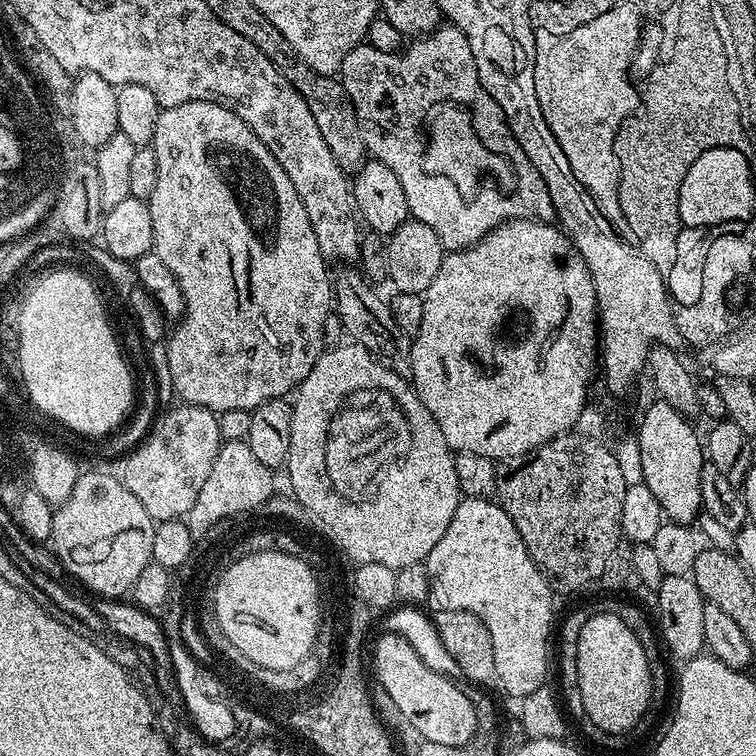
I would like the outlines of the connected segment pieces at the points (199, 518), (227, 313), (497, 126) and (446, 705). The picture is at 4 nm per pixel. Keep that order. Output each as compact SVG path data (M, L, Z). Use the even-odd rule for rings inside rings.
M226 440L221 443L218 450L218 458L214 458L214 466L210 469L210 474L206 478L206 483L202 486L202 491L198 493L198 499L194 501L194 506L188 511L186 523L191 534L206 534L213 531L224 519L224 513L234 512L241 508L255 508L267 502L270 494L274 491L272 484L273 469L262 466L254 454L250 454L250 446L247 440Z
M187 100L182 102L182 106L163 109L158 114L158 126L154 126L150 147L154 150L154 158L158 158L158 183L154 185L154 194L150 194L148 199L150 219L154 225L152 247L158 258L166 262L170 274L178 278L178 286L182 286L184 295L184 314L175 325L176 333L168 340L168 376L172 379L173 390L180 395L179 399L183 403L202 406L217 414L226 410L251 412L262 406L262 402L278 400L295 393L320 355L326 351L324 327L326 314L334 308L334 280L330 272L328 276L329 265L322 250L318 250L314 226L310 226L310 218L306 218L306 206L302 206L302 198L298 198L294 182L286 178L286 170L278 166L274 154L270 154L270 150L258 139L254 130L250 130L250 126L246 126L238 114L212 100Z
M444 22L427 36L413 39L409 44L399 52L382 53L362 42L342 58L338 79L356 111L359 134L367 153L375 161L390 166L398 182L402 182L411 219L430 226L430 230L438 234L445 253L474 246L483 236L510 220L555 221L550 190L546 190L546 182L542 182L542 174L534 170L530 158L526 158L498 102L490 98L474 62L470 42L466 42L462 30ZM398 140L406 146L406 152L400 156L400 170Z
M387 630L381 631L381 636L376 640L376 653L372 656L372 664L376 667L375 683L386 690L393 699L395 705L402 710L411 725L424 736L432 736L432 741L440 744L461 744L468 736L477 739L478 728L476 727L476 713L478 708L471 704L469 698L463 693L462 687L455 679L449 679L437 670L432 670L426 666L419 658L417 651L414 650L405 638Z

